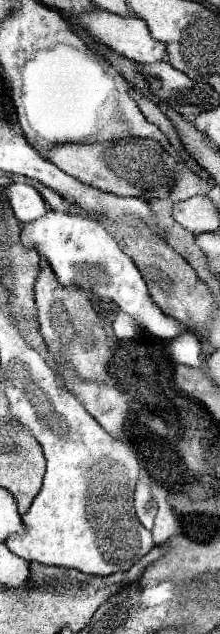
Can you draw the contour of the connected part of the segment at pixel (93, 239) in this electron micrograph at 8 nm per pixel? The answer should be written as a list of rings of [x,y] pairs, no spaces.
[[[49,210],[45,218],[23,224],[21,236],[27,246],[39,250],[39,254],[47,258],[47,262],[51,264],[61,284],[65,286],[75,284],[99,298],[109,298],[117,302],[121,310],[135,316],[135,320],[139,320],[147,332],[151,332],[153,336],[161,340],[173,340],[175,336],[187,330],[181,322],[177,322],[175,318],[169,318],[167,314],[159,310],[157,304],[151,302],[147,284],[141,272],[137,270],[135,262],[123,250],[121,250],[121,262],[119,262],[119,242],[99,220]]]

